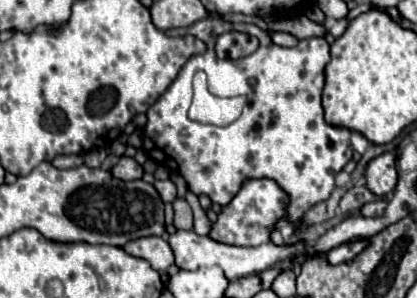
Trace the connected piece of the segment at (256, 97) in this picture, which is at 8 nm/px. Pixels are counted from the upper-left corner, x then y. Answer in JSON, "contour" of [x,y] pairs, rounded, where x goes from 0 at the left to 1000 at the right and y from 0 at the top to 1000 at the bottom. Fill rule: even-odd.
{"contour":[[[496,57],[487,70],[463,77],[444,97],[405,97],[400,117],[468,117],[477,124],[496,164],[492,178],[453,191],[444,225],[429,238],[424,265],[405,285],[405,299],[353,366],[353,419],[348,419],[348,466],[343,500],[353,520],[372,540],[396,554],[410,574],[424,574],[448,607],[453,634],[468,654],[501,654],[506,674],[525,688],[544,688],[559,654],[578,634],[578,621],[592,601],[612,594],[650,594],[659,601],[693,654],[693,708],[688,735],[674,735],[664,762],[683,755],[688,742],[712,742],[731,708],[741,708],[765,674],[789,668],[794,641],[803,634],[803,587],[832,554],[832,540],[847,527],[842,493],[842,440],[784,419],[775,399],[775,359],[770,359],[770,312],[779,285],[779,218],[789,211],[789,144],[775,124],[741,124],[717,138],[712,158],[669,158],[650,138],[650,117],[631,97],[621,97],[607,77],[544,77],[525,57]],[[535,104],[583,104],[597,117],[612,117],[621,131],[621,164],[578,198],[520,198],[516,185],[516,131]],[[468,238],[496,245],[496,285],[501,305],[525,326],[559,326],[559,319],[592,319],[592,352],[583,366],[583,386],[573,406],[559,406],[544,426],[511,426],[511,419],[477,419],[472,406],[458,406],[448,393],[448,366],[458,352],[458,265]]]}

